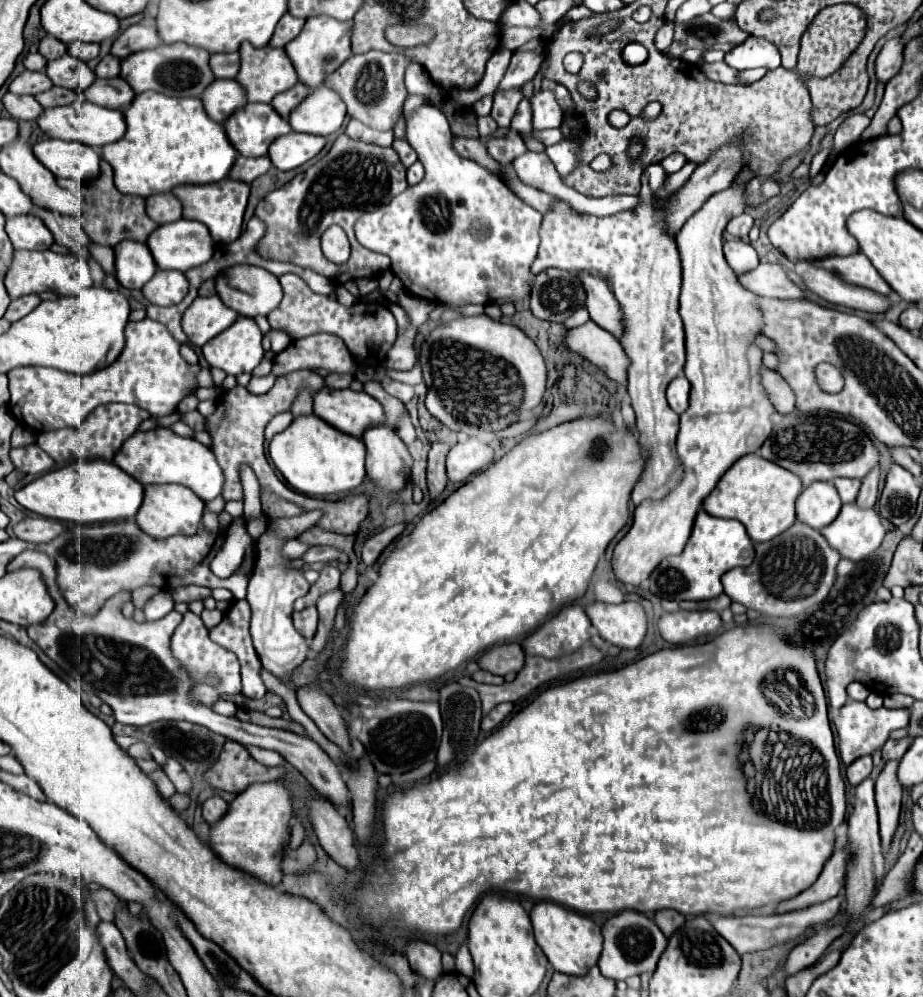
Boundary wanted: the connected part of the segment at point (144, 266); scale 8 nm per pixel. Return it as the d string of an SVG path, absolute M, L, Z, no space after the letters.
M123 240L115 248L115 278L125 288L141 290L147 280L157 272L157 264L147 248L147 244Z

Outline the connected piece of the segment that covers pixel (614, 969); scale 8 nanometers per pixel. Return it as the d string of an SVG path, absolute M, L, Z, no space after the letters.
M623 910L603 924L603 952L599 956L597 966L603 976L611 980L625 980L635 974L653 972L665 946L667 938L647 916L633 910Z

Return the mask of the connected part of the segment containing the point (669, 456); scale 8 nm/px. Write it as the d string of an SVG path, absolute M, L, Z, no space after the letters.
M661 164L647 166L641 176L637 208L611 216L581 214L565 200L557 198L551 210L543 214L539 228L541 244L531 264L533 274L547 268L585 270L611 278L613 282L615 298L623 310L623 334L619 342L629 358L627 390L637 416L639 444L649 454L645 472L631 494L635 506L645 500L665 498L683 476L683 466L675 452L679 414L669 408L665 398L665 388L673 378L683 374L685 366L685 332L679 316L681 260L675 236L667 230L667 222L663 220L671 196L659 198L659 208L655 208L655 192L663 188L665 180L667 172Z

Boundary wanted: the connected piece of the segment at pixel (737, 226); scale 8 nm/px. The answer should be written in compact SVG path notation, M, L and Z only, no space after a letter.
M741 214L741 216L735 216L733 220L729 220L729 224L727 224L725 230L727 230L731 236L745 238L751 228L753 228L753 218L751 218L749 214Z

